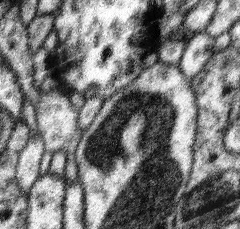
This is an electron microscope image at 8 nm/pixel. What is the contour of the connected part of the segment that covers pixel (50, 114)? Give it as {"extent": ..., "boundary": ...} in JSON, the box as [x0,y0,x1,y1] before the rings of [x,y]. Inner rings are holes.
{"extent":[35,90,83,182],"boundary":[[[53,90],[40,95],[35,111],[46,154],[64,150],[67,154],[65,182],[78,181],[75,152],[83,135],[77,123],[79,110],[72,106],[68,93]]]}

